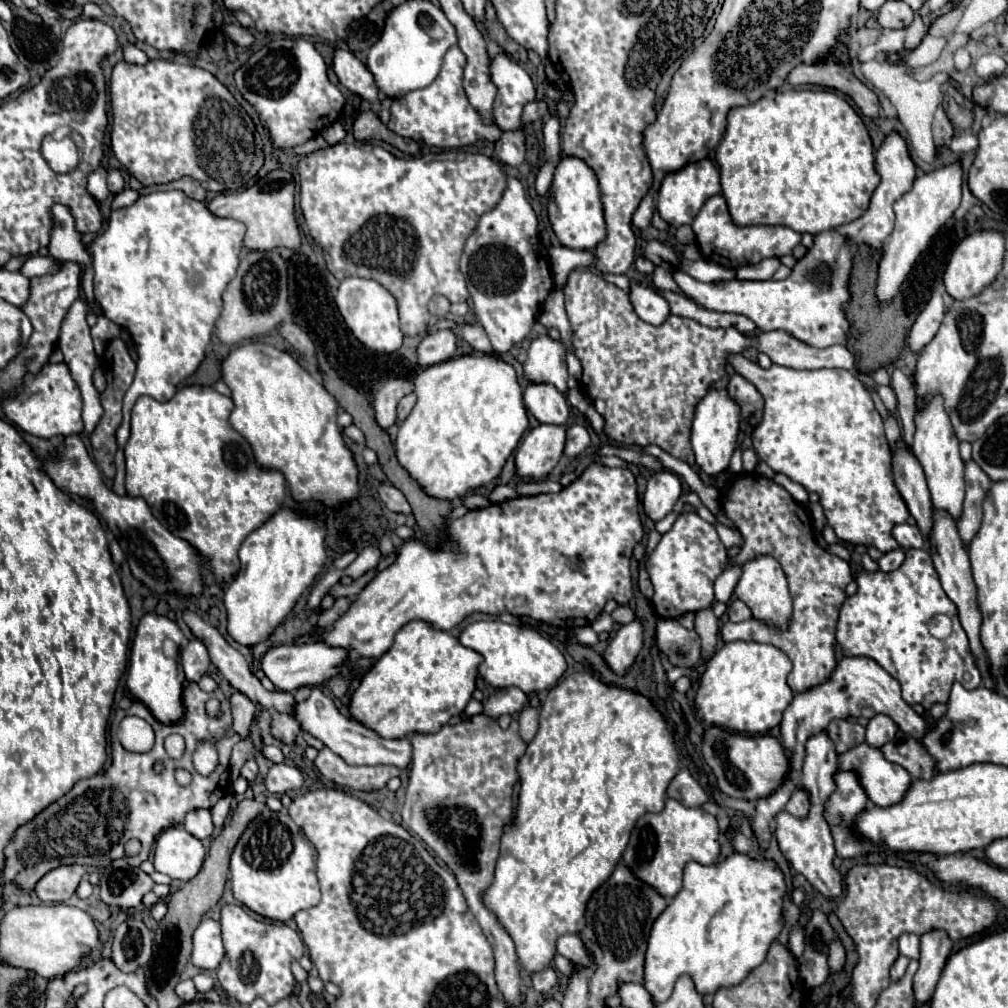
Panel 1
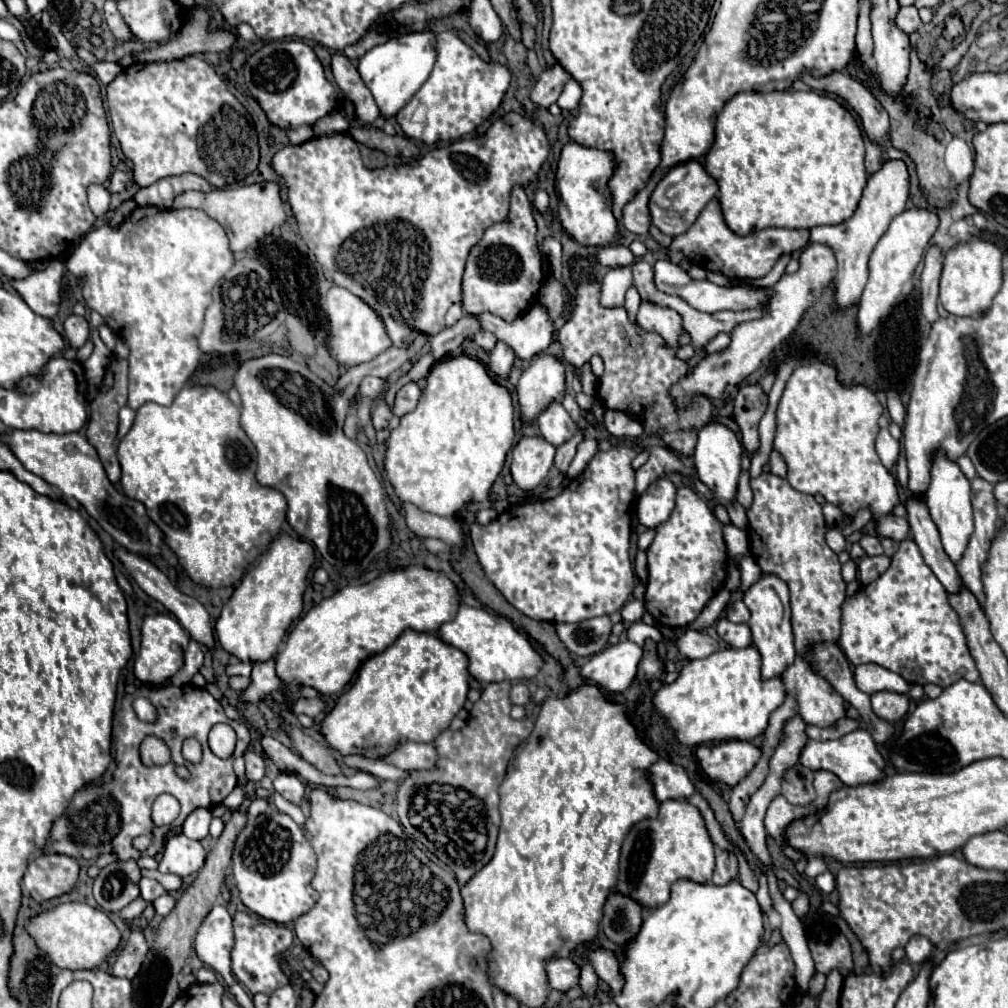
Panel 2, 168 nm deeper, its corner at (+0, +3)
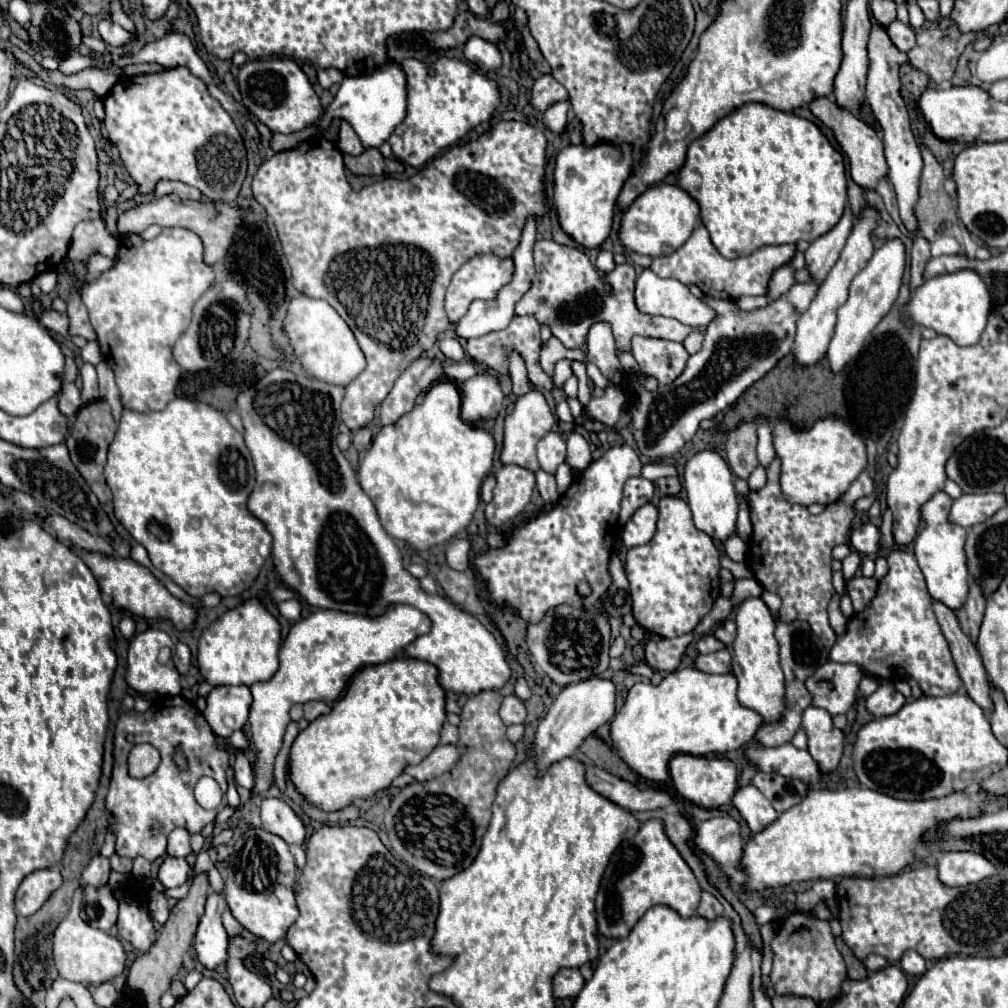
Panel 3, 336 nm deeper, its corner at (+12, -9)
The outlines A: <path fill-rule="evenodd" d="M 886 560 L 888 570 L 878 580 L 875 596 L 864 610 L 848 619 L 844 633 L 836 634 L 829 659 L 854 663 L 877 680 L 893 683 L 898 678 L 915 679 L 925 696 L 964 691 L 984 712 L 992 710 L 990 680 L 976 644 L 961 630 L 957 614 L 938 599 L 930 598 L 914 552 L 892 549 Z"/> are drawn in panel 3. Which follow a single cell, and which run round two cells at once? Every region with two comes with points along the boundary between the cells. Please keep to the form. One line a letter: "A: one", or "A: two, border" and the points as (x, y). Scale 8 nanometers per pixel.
A: two, border (932, 599), (931, 608), (948, 643), (963, 690)

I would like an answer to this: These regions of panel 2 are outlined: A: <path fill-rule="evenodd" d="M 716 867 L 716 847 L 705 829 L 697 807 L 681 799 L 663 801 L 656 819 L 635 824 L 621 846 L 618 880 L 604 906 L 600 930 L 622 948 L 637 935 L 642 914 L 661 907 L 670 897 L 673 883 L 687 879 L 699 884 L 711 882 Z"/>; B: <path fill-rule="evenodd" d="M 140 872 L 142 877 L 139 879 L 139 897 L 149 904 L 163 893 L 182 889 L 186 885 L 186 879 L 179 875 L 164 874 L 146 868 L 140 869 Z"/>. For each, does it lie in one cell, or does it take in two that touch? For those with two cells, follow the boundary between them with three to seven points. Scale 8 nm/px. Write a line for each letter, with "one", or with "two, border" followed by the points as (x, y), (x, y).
A: two, border (615, 890), (632, 898), (645, 910)
B: two, border (142, 876), (154, 878), (164, 888), (165, 892)

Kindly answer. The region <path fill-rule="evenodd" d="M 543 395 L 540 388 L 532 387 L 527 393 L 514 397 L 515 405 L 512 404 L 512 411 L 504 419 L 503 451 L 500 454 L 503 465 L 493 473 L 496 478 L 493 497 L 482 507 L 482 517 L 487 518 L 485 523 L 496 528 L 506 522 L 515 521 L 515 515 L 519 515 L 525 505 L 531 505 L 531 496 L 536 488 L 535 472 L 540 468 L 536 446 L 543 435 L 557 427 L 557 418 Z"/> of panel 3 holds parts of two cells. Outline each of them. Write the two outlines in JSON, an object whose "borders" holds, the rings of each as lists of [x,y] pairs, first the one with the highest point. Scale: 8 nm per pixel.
{"borders":[[[[532,387],[527,393],[514,397],[515,405],[512,404],[512,411],[504,419],[503,451],[500,454],[502,464],[526,467],[534,472],[540,468],[536,454],[537,443],[543,435],[557,427],[557,418],[543,395],[540,388]]],[[[503,464],[493,474],[496,478],[493,497],[489,503],[483,505],[484,515],[482,517],[487,518],[485,523],[499,528],[506,522],[515,521],[515,515],[519,515],[525,509],[525,505],[531,505],[531,496],[536,488],[536,477],[534,471],[511,464]]]]}

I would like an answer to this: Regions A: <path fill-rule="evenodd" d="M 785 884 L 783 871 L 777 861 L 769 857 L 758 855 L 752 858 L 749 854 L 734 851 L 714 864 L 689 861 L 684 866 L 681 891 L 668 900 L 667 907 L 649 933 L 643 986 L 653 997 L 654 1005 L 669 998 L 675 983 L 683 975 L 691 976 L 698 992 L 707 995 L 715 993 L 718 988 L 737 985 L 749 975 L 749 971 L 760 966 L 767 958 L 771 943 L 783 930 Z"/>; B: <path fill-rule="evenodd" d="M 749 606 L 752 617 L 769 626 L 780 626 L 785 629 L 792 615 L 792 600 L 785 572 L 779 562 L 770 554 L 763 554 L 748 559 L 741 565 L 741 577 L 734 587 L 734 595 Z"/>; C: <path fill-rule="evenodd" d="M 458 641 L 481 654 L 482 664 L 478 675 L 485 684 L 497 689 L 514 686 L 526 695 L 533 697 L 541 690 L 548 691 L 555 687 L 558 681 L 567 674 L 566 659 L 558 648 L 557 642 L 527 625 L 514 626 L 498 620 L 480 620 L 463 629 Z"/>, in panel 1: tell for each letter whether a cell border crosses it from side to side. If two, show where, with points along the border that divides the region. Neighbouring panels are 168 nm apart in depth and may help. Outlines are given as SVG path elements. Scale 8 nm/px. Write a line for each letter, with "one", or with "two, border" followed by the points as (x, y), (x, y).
A: one
B: one
C: one

